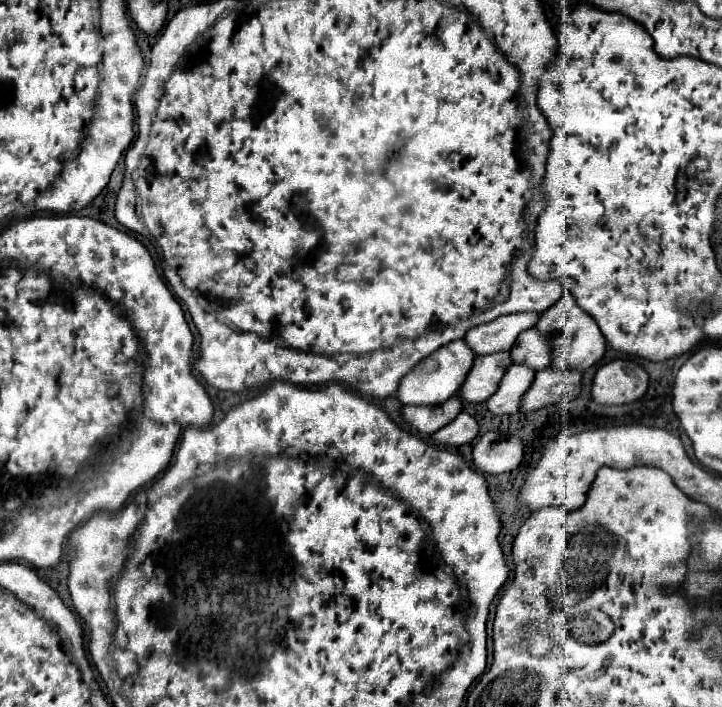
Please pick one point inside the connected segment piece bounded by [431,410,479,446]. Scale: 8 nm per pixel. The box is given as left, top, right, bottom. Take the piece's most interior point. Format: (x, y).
(464, 428)

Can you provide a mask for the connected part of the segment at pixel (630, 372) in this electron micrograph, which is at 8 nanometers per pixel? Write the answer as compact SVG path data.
M615 358L603 366L593 376L591 384L591 398L597 404L629 404L639 400L649 384L647 372L627 360L627 358Z

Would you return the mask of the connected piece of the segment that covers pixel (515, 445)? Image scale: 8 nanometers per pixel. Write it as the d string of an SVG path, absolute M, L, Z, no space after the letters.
M489 434L481 436L473 446L473 464L483 474L503 474L511 472L519 466L523 458L523 444L519 438L509 436L505 440L497 440Z

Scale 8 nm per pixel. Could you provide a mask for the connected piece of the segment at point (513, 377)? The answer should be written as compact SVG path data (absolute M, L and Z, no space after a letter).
M511 366L497 392L485 402L487 410L495 416L505 416L505 414L515 414L517 408L519 408L519 398L521 394L527 392L527 386L531 386L535 378L535 372L533 370L527 370L527 366Z

